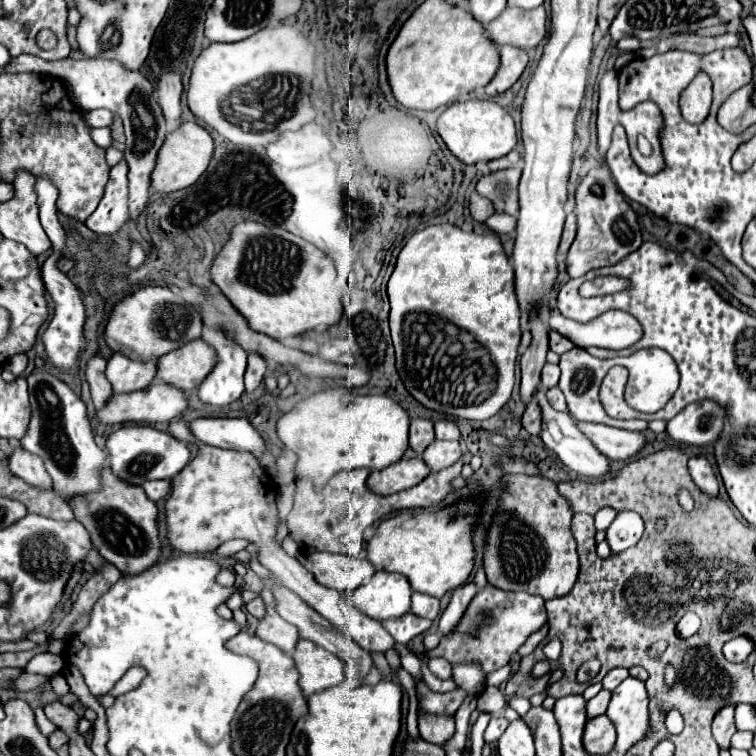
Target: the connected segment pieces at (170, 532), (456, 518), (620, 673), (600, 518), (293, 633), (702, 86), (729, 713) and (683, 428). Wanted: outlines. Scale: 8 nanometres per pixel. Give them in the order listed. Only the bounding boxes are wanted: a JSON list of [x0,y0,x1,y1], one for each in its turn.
[[165,446,345,632],[365,500,479,598],[601,668,629,690],[595,508,615,530],[255,588,299,654],[681,72,712,124],[713,704,735,750],[667,400,723,444]]

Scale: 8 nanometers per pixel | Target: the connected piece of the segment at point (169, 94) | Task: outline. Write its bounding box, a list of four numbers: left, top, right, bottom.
[157,72,181,120]

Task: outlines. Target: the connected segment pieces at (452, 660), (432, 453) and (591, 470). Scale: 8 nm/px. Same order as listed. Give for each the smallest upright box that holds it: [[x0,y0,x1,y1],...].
[[427,584,547,676],[423,440,461,472],[535,388,609,478]]

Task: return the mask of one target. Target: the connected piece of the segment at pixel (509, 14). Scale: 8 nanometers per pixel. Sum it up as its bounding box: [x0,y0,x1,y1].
[485,8,547,50]

